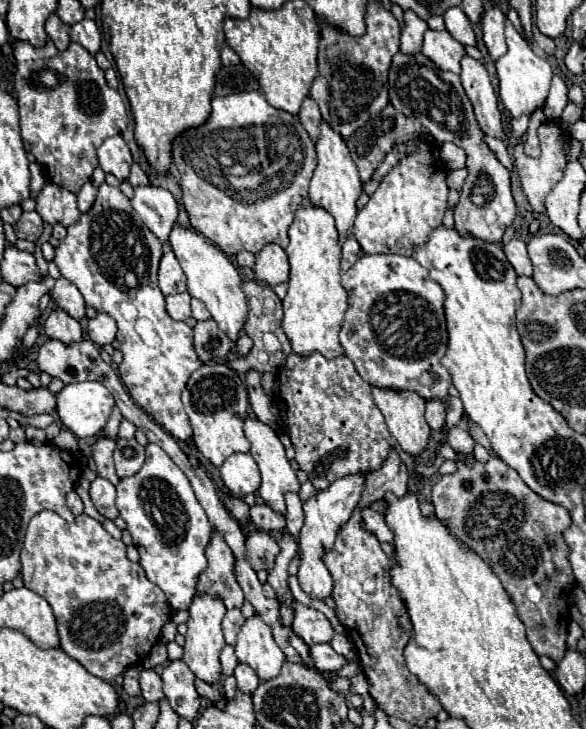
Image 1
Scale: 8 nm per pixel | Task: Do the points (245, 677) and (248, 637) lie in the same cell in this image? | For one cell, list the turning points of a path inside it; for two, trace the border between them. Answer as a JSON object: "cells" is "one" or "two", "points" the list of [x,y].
{"cells":"two","points":[[239,664],[243,663],[244,665],[249,665],[252,669],[255,669],[256,675],[258,676],[258,679],[260,679],[261,682]]}

